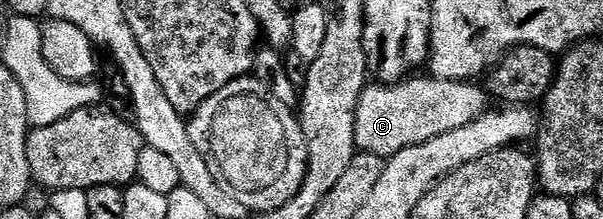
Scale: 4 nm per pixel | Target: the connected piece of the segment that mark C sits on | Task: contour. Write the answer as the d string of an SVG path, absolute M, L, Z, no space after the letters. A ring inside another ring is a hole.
M406 78L396 84L370 83L359 98L359 106L355 114L355 142L358 149L386 158L399 154L399 150L407 150L407 146L419 146L419 142L427 142L431 138L439 138L439 134L447 134L447 130L455 130L459 126L467 126L467 122L475 122L475 118L484 116L487 111L487 92L484 87L464 80L435 80L424 78Z

